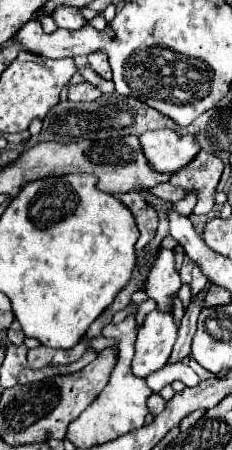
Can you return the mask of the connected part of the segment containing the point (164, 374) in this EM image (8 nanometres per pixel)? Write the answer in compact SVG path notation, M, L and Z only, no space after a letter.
M177 362L177 364L165 364L161 370L153 372L151 376L147 376L145 382L147 382L147 386L153 392L159 392L163 386L171 384L173 380L181 380L189 388L199 386L199 382L201 382L201 378L189 366L183 366L181 362Z

